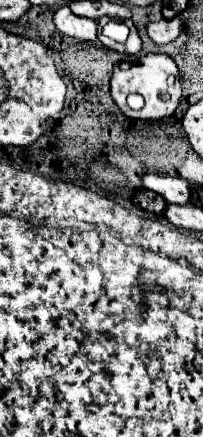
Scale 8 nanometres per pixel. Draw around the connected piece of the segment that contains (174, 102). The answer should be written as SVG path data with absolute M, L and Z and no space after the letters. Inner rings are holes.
M147 54L143 56L141 62L131 64L129 68L121 68L115 66L111 82L109 82L109 90L111 90L111 98L115 100L115 104L119 106L119 110L133 120L161 120L167 118L175 112L175 108L179 106L181 100L181 78L179 78L179 68L173 62L173 58L165 56L165 54ZM129 94L141 94L145 100L145 106L141 110L131 110L127 106L127 96Z

